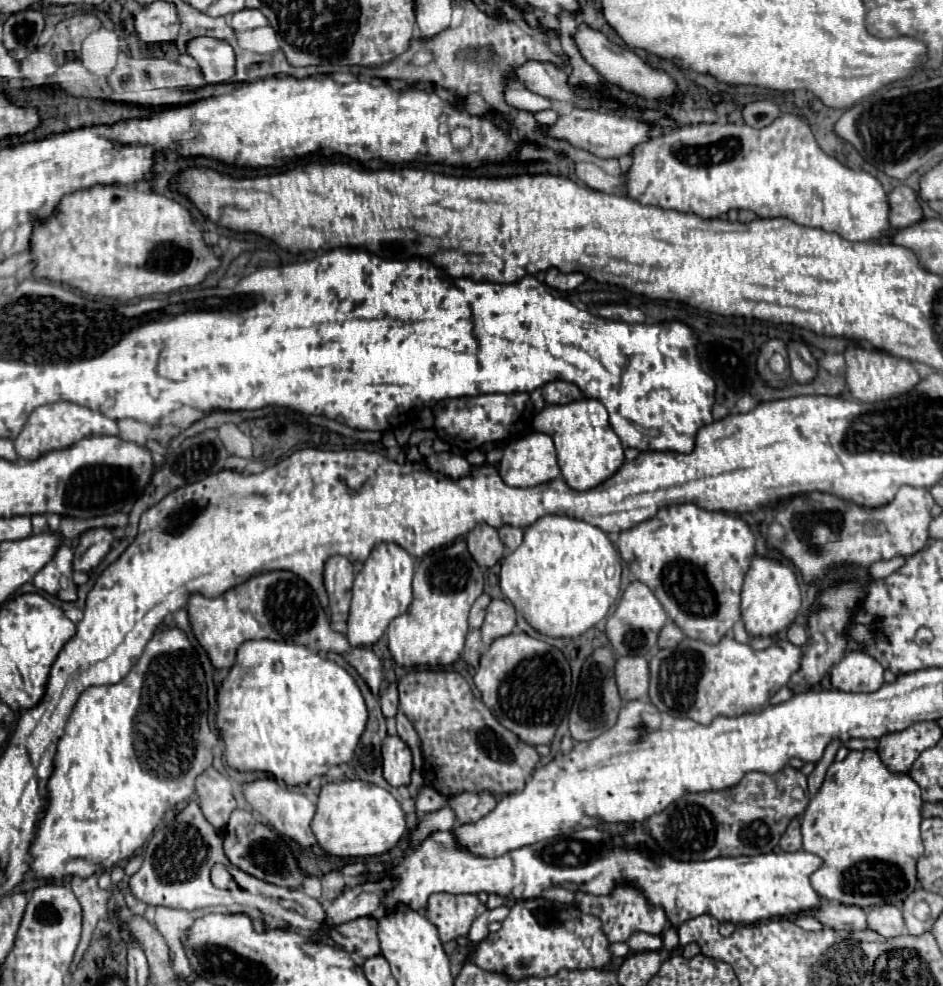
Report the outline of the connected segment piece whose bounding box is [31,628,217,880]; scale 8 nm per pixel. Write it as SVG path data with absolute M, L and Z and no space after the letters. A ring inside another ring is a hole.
M165 628L161 632L157 632L145 646L139 662L133 666L133 670L117 684L111 684L111 686L95 686L95 688L87 688L75 708L73 708L73 714L67 722L67 728L65 728L65 734L63 738L59 740L59 746L57 746L57 756L55 756L55 772L49 780L49 786L47 786L47 798L49 798L49 806L45 810L45 816L43 820L39 822L39 830L37 830L37 836L35 836L35 842L31 846L31 854L33 854L33 864L31 864L31 870L35 872L37 878L45 878L45 880L61 880L67 872L67 862L75 860L75 858L83 858L83 860L89 860L97 866L101 866L103 870L107 868L113 868L117 866L117 862L123 862L127 858L131 858L135 854L135 850L139 850L147 838L153 834L155 826L163 820L165 812L175 808L175 804L183 802L183 800L189 800L193 794L195 794L195 778L207 768L211 766L213 762L213 746L217 744L217 736L211 732L209 728L209 720L207 720L207 710L209 710L209 704L207 704L207 682L205 682L205 672L201 668L201 662L197 658L197 652L193 650L187 634L181 630L181 628Z

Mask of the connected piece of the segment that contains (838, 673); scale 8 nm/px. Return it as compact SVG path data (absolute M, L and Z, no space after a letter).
M849 652L833 666L831 684L843 692L875 692L883 686L883 666L867 652Z

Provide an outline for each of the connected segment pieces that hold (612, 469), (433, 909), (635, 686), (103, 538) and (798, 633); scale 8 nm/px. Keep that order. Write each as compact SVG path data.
M583 398L565 406L545 406L533 418L533 430L545 432L553 438L559 458L559 468L565 482L573 490L591 490L611 478L625 462L619 436L613 432L607 408L593 398Z
M431 894L425 916L437 926L441 942L467 936L473 920L487 910L475 894Z
M621 656L617 658L615 678L619 694L625 702L647 696L649 688L649 666L643 656Z
M93 528L83 532L75 548L73 570L79 570L79 572L93 570L109 552L111 542L113 542L113 534L107 528Z
M791 624L789 630L787 630L787 638L795 646L803 646L807 642L807 632L805 632L805 628L801 624Z

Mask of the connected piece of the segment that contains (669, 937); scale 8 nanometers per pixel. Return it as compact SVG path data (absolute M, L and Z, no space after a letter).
M673 926L663 932L663 946L665 946L669 952L679 946L679 936L677 936L677 930L675 930Z

